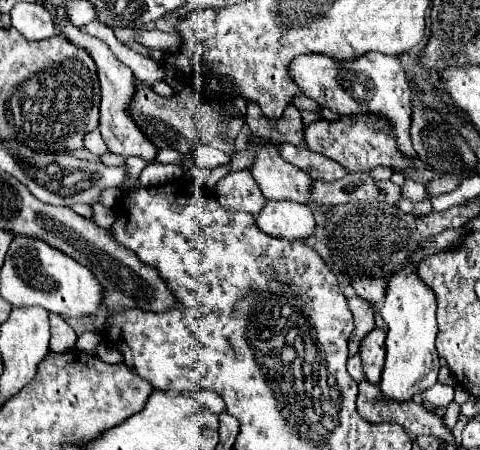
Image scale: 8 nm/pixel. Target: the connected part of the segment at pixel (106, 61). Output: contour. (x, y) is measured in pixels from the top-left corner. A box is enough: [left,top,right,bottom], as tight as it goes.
[58,22,156,160]

